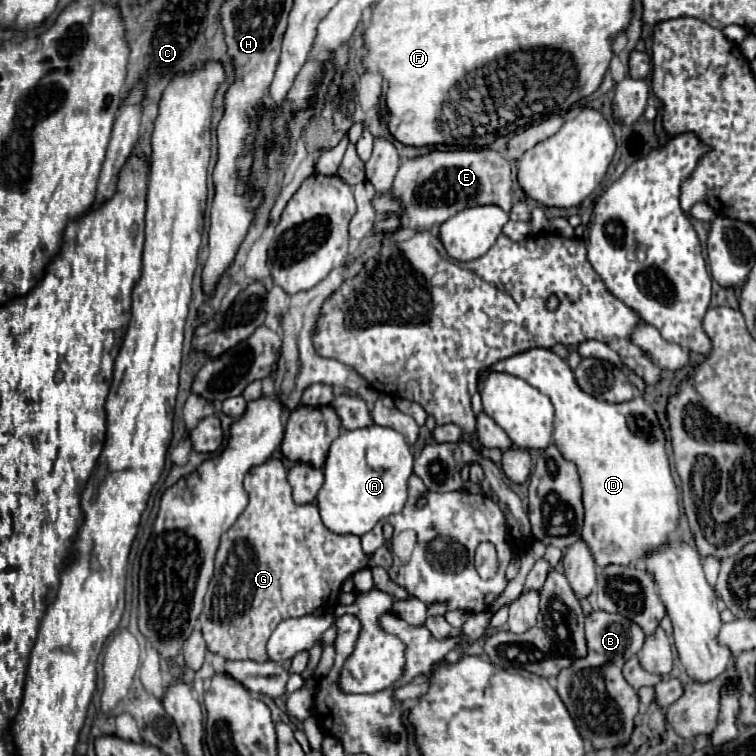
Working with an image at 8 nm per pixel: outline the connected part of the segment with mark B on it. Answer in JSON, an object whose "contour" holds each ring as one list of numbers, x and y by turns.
{"contour":[[596,610,586,618,588,656,558,674,558,694,566,704,580,736,592,744,594,750,622,748,630,742,634,718,638,714,638,694,622,678,622,662,638,654,644,638,644,630,630,618]]}

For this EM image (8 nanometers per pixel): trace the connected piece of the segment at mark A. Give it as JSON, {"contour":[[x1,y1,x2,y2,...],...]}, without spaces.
{"contour":[[366,426,342,430,332,442,326,464,324,484,317,495,317,505,324,524,336,534,362,536,380,520,396,514,406,504,408,478,413,473,414,456,410,446,396,430]]}

